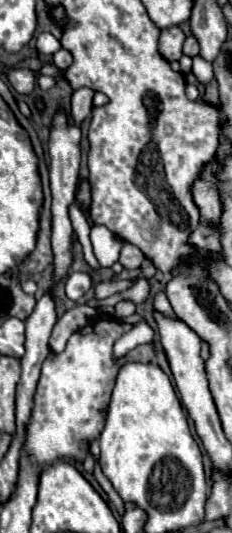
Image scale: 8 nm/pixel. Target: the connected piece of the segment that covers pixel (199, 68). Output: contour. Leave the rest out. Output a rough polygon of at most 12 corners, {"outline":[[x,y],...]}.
{"outline":[[193,57],[193,75],[207,85],[213,79],[211,63]]}

